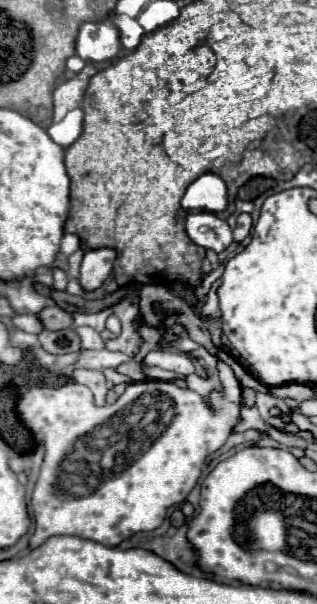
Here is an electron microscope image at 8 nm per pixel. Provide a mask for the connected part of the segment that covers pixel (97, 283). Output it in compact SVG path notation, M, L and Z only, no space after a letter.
M98 248L98 250L88 250L84 254L82 266L80 266L80 286L86 292L92 292L104 284L104 280L112 272L112 264L116 260L116 252L110 248Z

